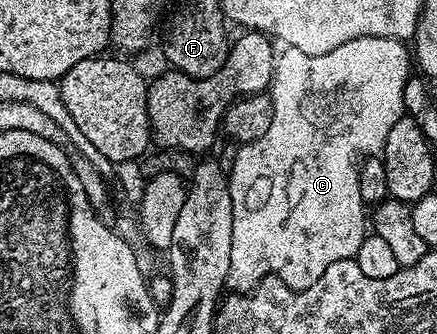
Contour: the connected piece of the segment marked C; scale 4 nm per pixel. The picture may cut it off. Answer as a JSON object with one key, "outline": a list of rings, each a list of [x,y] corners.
{"outline":[[[364,36],[356,40],[344,41],[344,45],[336,45],[336,49],[319,55],[300,53],[300,49],[295,47],[286,47],[283,52],[283,55],[281,52],[277,56],[274,77],[268,88],[270,99],[274,102],[272,125],[268,125],[268,133],[264,133],[264,137],[260,137],[255,143],[239,146],[234,164],[228,167],[234,220],[232,221],[231,264],[228,268],[226,287],[234,293],[249,293],[258,286],[261,279],[271,277],[284,281],[284,285],[288,285],[294,291],[303,291],[322,276],[324,269],[328,269],[328,265],[336,265],[336,261],[354,258],[368,234],[368,211],[361,199],[358,180],[360,161],[369,156],[377,156],[388,137],[388,132],[392,130],[392,125],[396,125],[396,121],[404,118],[402,110],[404,85],[412,78],[412,71],[410,71],[412,55],[403,40]]]}

